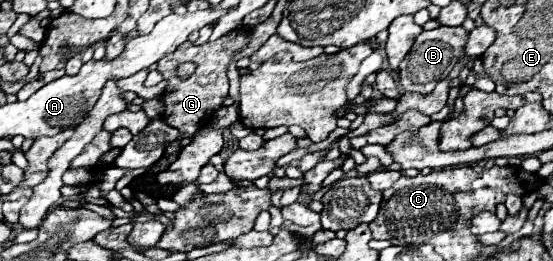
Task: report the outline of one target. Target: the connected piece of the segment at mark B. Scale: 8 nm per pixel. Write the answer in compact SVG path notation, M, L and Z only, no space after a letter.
M438 27L432 31L422 31L414 45L412 51L402 59L400 63L400 85L404 87L404 91L416 91L416 93L432 93L434 85L448 77L450 69L456 65L460 51L464 49L468 39L468 33L464 31L464 27Z

